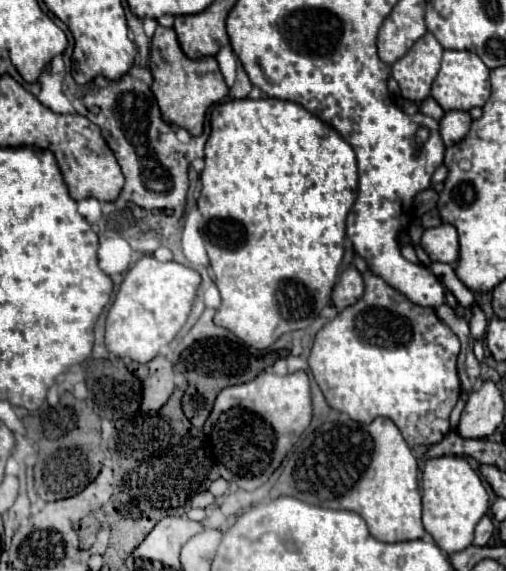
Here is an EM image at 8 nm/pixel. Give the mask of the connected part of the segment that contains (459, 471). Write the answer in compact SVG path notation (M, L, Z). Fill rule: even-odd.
M438 456L426 462L422 472L422 524L444 552L454 554L468 548L474 540L474 528L486 512L488 492L466 456Z

